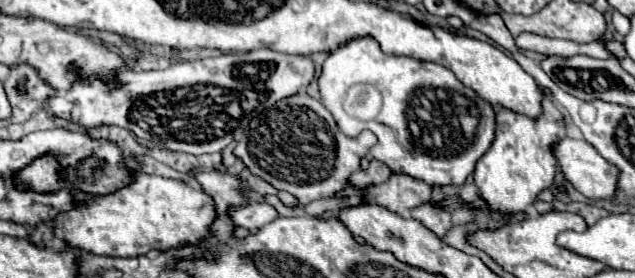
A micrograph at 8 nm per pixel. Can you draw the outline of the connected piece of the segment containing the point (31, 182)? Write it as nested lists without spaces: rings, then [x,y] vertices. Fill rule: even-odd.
[[[45,155],[41,159],[35,159],[17,177],[21,183],[31,187],[33,191],[53,191],[61,185],[57,175],[59,175],[59,163],[53,157]]]

